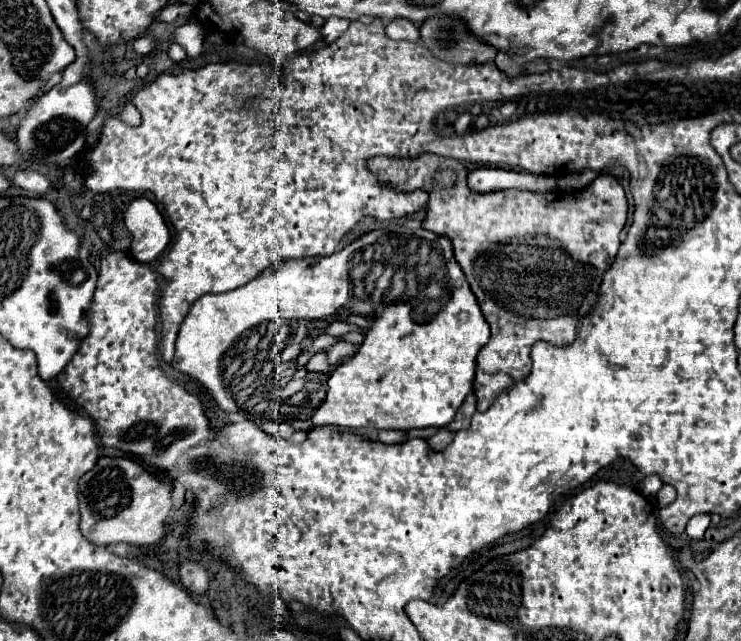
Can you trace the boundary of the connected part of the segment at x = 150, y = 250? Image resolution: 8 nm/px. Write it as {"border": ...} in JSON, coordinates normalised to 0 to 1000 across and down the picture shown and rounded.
{"border":[[[184,309],[170,324],[167,346],[178,362],[178,402],[186,409],[211,406],[229,378],[229,359],[219,334],[197,309]]]}

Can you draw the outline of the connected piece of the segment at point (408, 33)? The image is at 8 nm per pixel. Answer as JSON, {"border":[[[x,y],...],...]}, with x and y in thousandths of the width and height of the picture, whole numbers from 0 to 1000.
{"border":[[[548,28],[529,31],[529,34],[521,41],[521,53],[524,53],[524,59],[529,59],[529,62],[556,62],[556,66],[561,66],[561,62],[567,59],[564,44],[561,44],[553,31],[548,31]]]}

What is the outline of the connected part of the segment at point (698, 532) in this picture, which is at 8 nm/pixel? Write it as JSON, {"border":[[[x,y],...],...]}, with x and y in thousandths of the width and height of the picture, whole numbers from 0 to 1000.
{"border":[[[939,802],[939,805],[928,814],[928,821],[926,821],[926,833],[928,833],[931,839],[947,839],[955,821],[958,821],[958,805],[955,805],[955,802]]]}

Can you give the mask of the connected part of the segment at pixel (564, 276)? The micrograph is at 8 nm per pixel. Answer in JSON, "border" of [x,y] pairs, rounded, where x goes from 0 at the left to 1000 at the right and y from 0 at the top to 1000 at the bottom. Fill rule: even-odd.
{"border":[[[572,237],[561,246],[532,246],[532,243],[507,243],[499,250],[499,265],[518,284],[526,284],[534,293],[578,293],[580,315],[575,324],[572,356],[602,365],[613,381],[613,399],[621,418],[626,421],[632,443],[645,465],[648,484],[661,505],[661,530],[648,543],[642,555],[642,590],[640,615],[645,621],[645,640],[653,643],[661,637],[664,624],[691,605],[696,596],[707,593],[715,583],[715,540],[723,530],[737,530],[750,540],[769,540],[777,527],[777,505],[794,484],[804,474],[812,427],[826,415],[837,390],[837,362],[848,343],[848,312],[842,293],[831,275],[807,275],[799,287],[785,296],[767,300],[707,300],[707,296],[675,296],[675,300],[640,300],[629,284],[629,259],[618,250],[599,246],[591,240]],[[613,265],[615,287],[607,293],[588,293],[586,271]]]}

